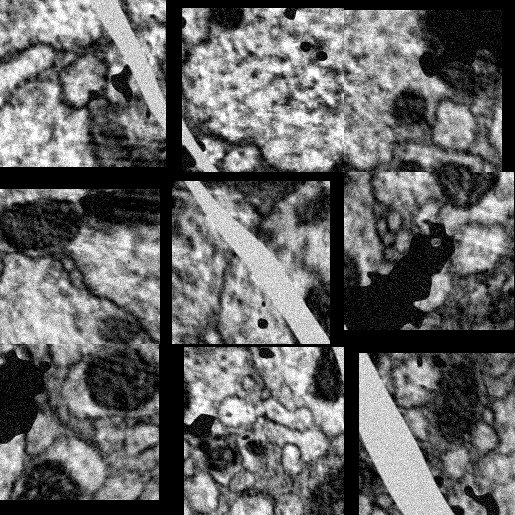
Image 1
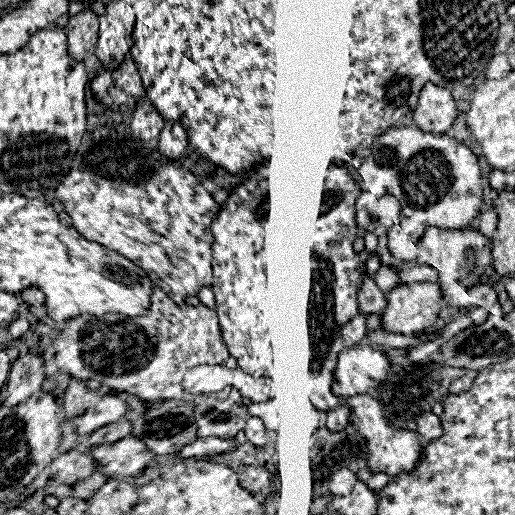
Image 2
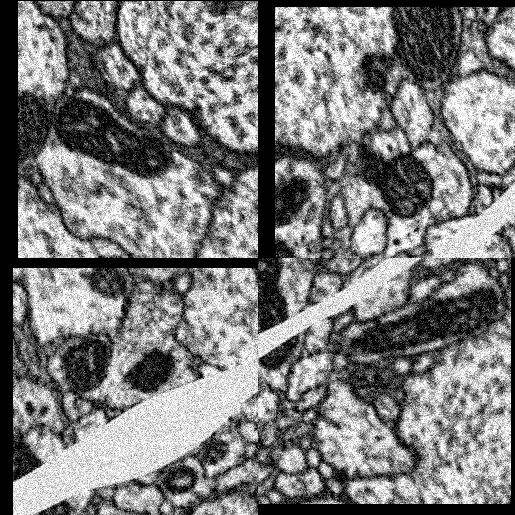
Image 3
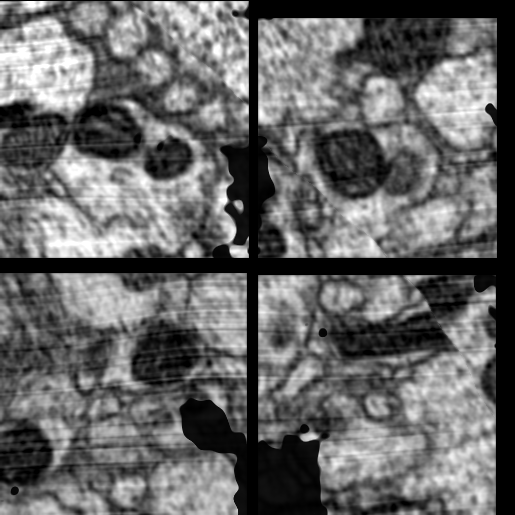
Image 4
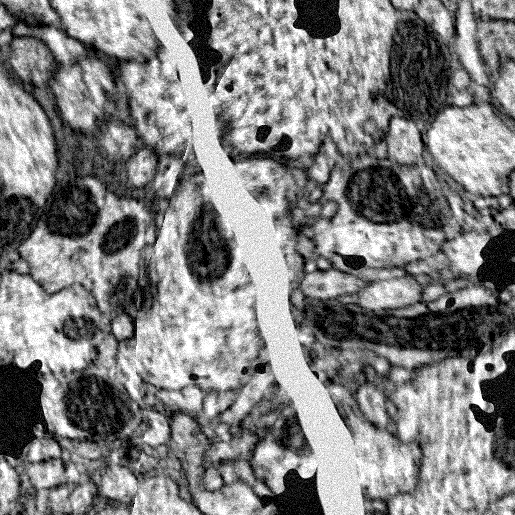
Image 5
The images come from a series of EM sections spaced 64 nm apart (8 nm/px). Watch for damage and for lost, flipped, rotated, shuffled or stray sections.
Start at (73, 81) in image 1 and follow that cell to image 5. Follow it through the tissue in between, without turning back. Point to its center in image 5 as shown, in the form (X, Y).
(31, 59)

